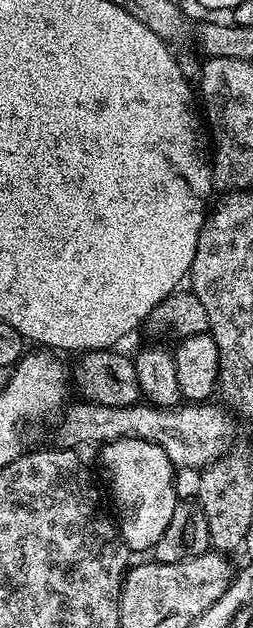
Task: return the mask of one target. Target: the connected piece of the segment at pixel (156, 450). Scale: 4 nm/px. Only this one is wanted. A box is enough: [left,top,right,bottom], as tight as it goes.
[101,436,180,553]

